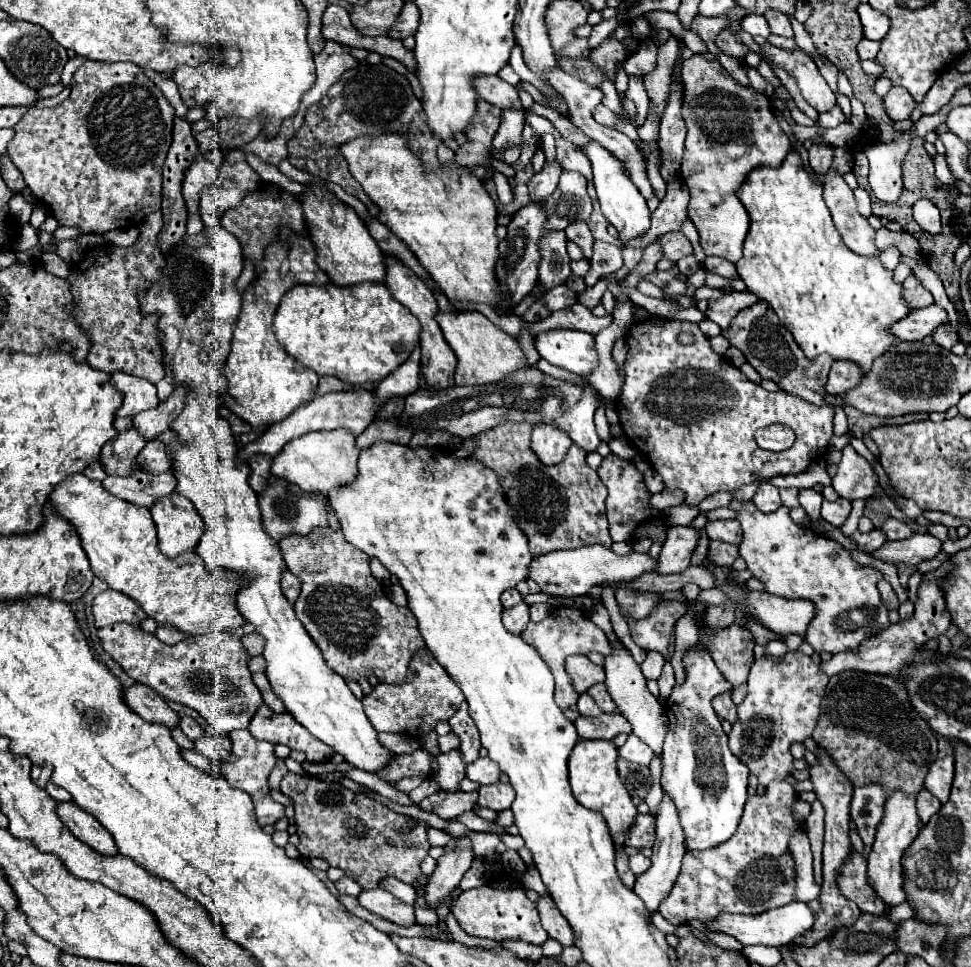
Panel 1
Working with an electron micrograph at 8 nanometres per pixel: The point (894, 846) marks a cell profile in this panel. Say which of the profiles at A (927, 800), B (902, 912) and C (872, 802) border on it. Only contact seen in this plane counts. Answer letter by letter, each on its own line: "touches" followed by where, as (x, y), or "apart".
A: touches (916, 809)
B: touches (896, 905)
C: touches (878, 826)

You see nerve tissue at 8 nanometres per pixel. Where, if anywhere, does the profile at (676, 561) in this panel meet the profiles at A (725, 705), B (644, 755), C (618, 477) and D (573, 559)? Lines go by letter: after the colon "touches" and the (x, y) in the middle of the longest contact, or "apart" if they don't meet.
A: apart
B: apart
C: touches (665, 533)
D: touches (659, 564)

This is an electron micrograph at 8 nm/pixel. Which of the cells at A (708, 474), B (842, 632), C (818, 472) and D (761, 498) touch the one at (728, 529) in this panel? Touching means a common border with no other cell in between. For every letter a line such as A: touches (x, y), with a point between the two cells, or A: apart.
A: apart
B: touches (741, 531)
C: apart
D: apart

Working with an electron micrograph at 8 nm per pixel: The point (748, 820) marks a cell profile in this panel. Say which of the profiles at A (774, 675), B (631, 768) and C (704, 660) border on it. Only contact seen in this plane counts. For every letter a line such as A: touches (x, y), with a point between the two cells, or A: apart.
A: touches (775, 781)
B: apart
C: touches (728, 838)

